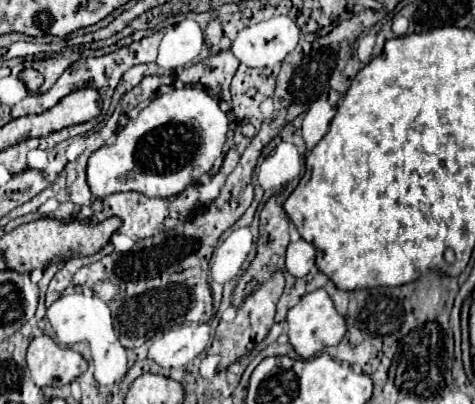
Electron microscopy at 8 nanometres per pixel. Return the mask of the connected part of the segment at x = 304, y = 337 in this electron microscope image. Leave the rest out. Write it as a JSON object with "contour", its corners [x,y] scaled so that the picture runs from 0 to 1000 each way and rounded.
{"contour":[[[669,715],[669,720],[657,720],[648,730],[640,730],[632,740],[632,750],[623,760],[615,760],[606,770],[606,785],[602,785],[602,804],[606,804],[606,834],[611,834],[611,849],[615,859],[623,864],[623,874],[632,884],[661,884],[665,874],[674,874],[682,859],[703,859],[720,844],[720,834],[728,829],[733,809],[728,809],[728,785],[720,785],[695,730],[682,720],[682,715]]]}

